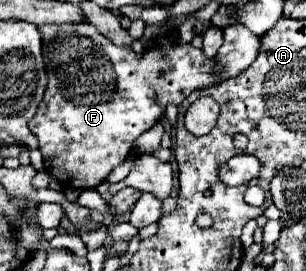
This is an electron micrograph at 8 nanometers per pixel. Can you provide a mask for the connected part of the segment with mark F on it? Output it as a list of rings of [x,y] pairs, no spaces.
[[[90,23],[42,25],[42,27],[40,27],[40,35],[42,35],[42,53],[44,53],[46,73],[48,73],[48,89],[46,89],[46,93],[44,93],[42,103],[38,105],[36,115],[32,117],[30,129],[32,129],[32,133],[34,133],[34,135],[38,137],[38,141],[40,141],[40,153],[42,153],[42,157],[44,157],[46,171],[48,171],[50,175],[54,175],[64,189],[74,189],[74,187],[76,187],[76,189],[94,189],[94,187],[98,187],[98,185],[108,177],[108,173],[110,173],[114,167],[118,167],[120,163],[126,161],[126,157],[128,157],[128,153],[130,153],[130,149],[132,149],[132,143],[134,143],[144,131],[148,131],[148,129],[162,117],[162,113],[164,113],[164,109],[166,109],[166,105],[168,105],[170,101],[176,103],[176,105],[180,105],[192,91],[196,91],[196,89],[208,89],[208,87],[220,83],[218,75],[214,73],[214,71],[216,71],[216,63],[214,63],[212,59],[208,59],[208,57],[202,53],[202,49],[196,49],[196,47],[192,47],[192,45],[176,45],[176,43],[174,43],[174,35],[162,35],[162,37],[158,37],[156,43],[154,43],[154,47],[148,49],[142,57],[138,57],[138,55],[136,55],[132,49],[128,49],[128,47],[116,47],[108,37],[104,37],[104,35],[102,35],[94,25],[90,25]]]

